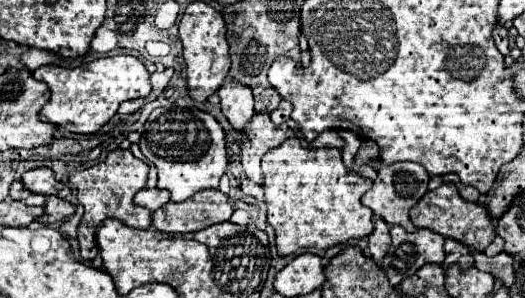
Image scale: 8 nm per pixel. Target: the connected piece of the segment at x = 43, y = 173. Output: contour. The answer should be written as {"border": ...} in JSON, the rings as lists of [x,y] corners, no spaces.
{"border":[[[37,167],[37,169],[27,171],[23,175],[23,185],[31,193],[41,193],[41,195],[57,195],[59,193],[57,181],[49,167]]]}

